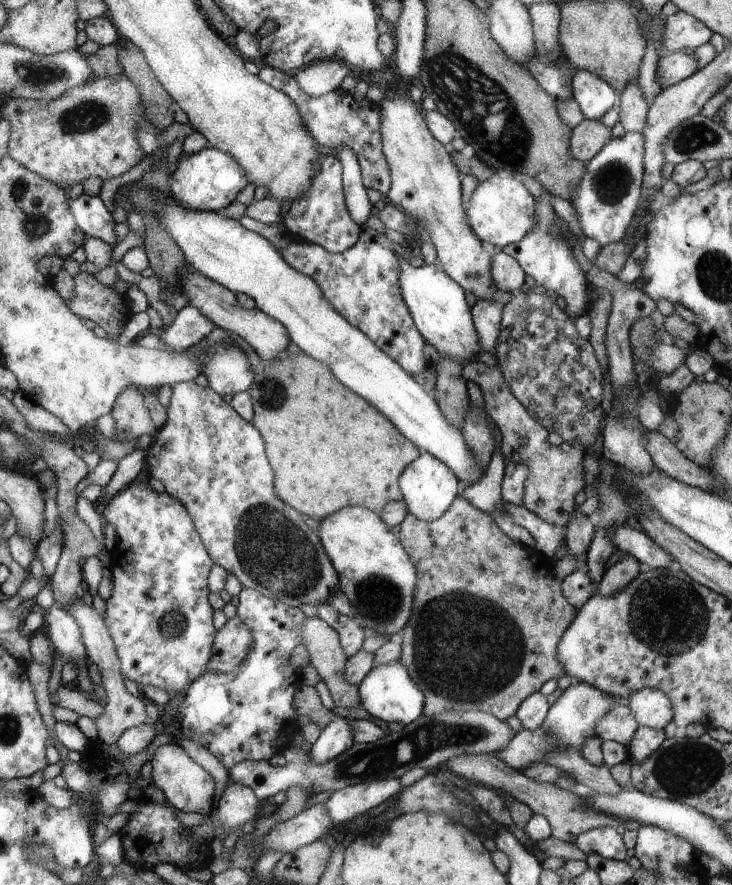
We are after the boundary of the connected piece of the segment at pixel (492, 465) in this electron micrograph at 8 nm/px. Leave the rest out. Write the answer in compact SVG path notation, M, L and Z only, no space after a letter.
M492 423L491 425L494 428L495 439L497 440L494 454L492 454L491 460L487 464L484 476L474 484L461 489L459 498L471 501L476 508L482 509L485 513L491 515L496 524L513 541L519 541L520 544L527 545L528 548L536 549L534 536L525 528L514 524L510 514L504 508L500 491L507 460L501 452L501 433L499 428L496 424Z

